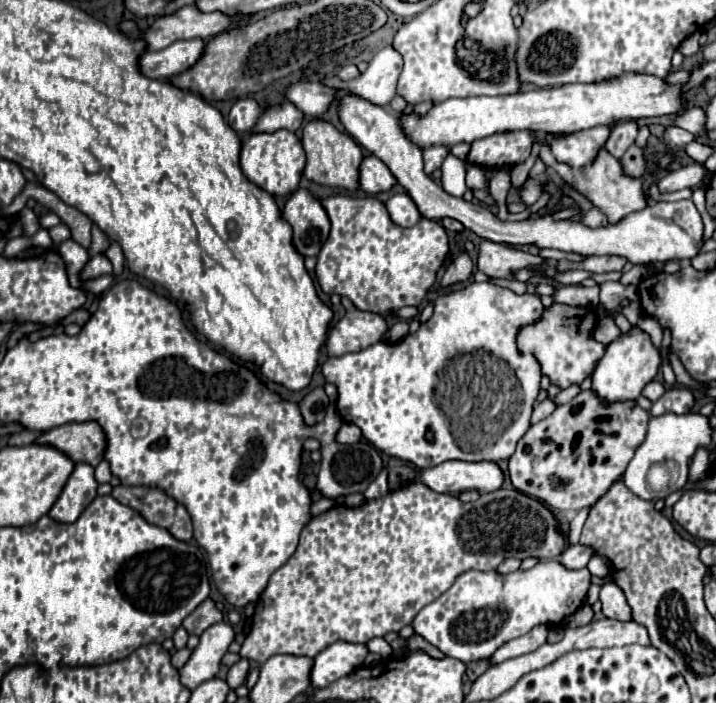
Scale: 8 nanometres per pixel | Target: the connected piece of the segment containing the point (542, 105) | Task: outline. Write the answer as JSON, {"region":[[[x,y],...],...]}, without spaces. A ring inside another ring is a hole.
{"region":[[[673,71],[667,79],[657,79],[653,75],[621,75],[617,79],[585,85],[561,85],[551,89],[519,91],[513,95],[499,97],[465,97],[465,99],[445,99],[435,103],[425,115],[401,113],[399,123],[405,137],[419,149],[433,145],[453,147],[457,143],[473,143],[477,139],[507,133],[507,131],[535,131],[535,133],[575,133],[597,125],[609,125],[619,119],[641,119],[673,115],[683,109],[679,101],[679,91],[687,83],[687,71]]]}

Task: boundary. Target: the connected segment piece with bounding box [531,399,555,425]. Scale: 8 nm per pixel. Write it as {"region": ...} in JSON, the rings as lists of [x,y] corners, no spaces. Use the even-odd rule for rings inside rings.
{"region":[[[545,399],[543,403],[539,403],[535,409],[533,409],[533,417],[531,417],[531,425],[535,425],[537,421],[549,417],[551,413],[555,411],[555,403],[551,399]]]}

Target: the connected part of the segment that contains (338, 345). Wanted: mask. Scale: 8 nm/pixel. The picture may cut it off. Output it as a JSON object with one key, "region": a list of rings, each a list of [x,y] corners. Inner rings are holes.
{"region":[[[342,297],[341,303],[347,304],[346,313],[329,333],[329,357],[339,357],[345,353],[367,349],[369,345],[379,343],[381,337],[387,333],[387,323],[381,315],[359,311],[347,297]]]}

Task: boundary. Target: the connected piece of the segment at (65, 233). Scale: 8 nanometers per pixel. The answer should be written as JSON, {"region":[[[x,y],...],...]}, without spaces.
{"region":[[[59,223],[59,225],[55,225],[55,227],[47,229],[47,231],[49,231],[51,239],[53,239],[53,249],[57,249],[57,245],[59,245],[61,241],[65,241],[65,239],[71,237],[71,235],[69,235],[69,227],[65,227],[63,223]]]}

